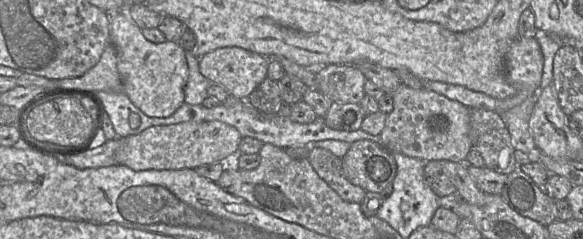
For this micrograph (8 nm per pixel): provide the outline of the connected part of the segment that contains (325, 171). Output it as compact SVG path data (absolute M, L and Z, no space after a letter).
M313 148L309 150L308 161L311 166L344 201L361 203L366 191L346 178L343 172L342 159L324 148Z

